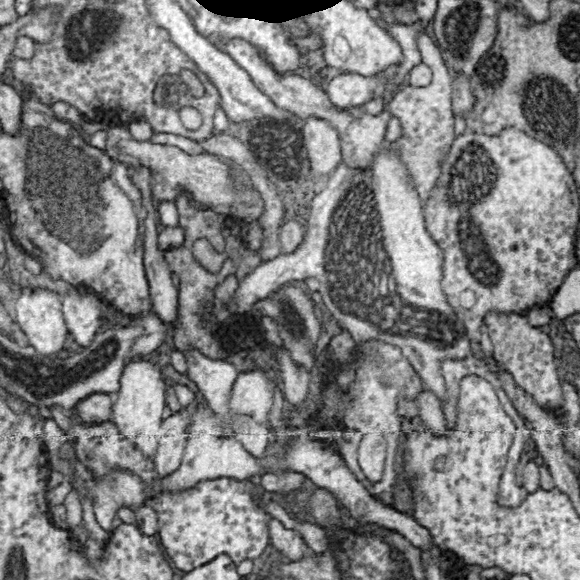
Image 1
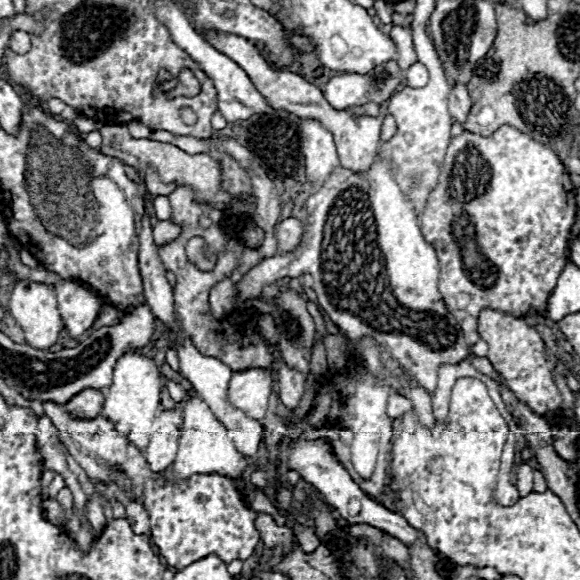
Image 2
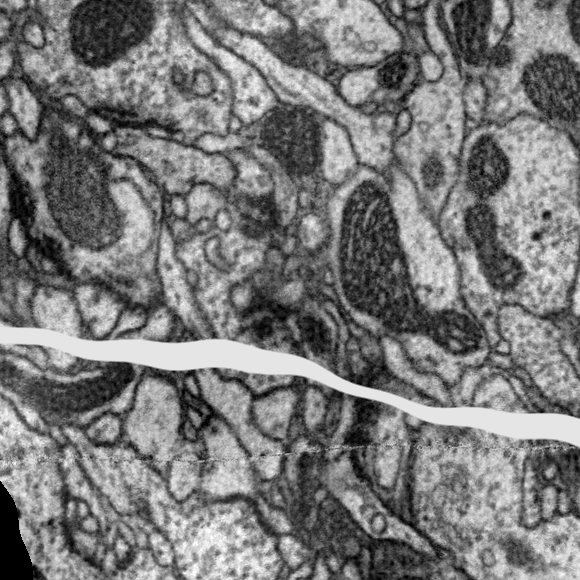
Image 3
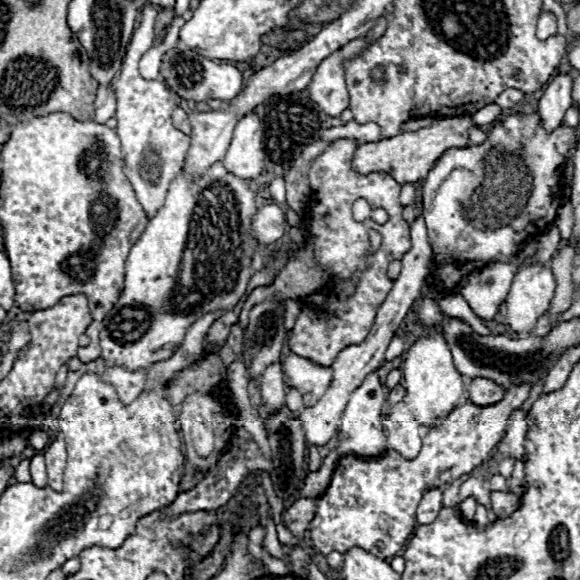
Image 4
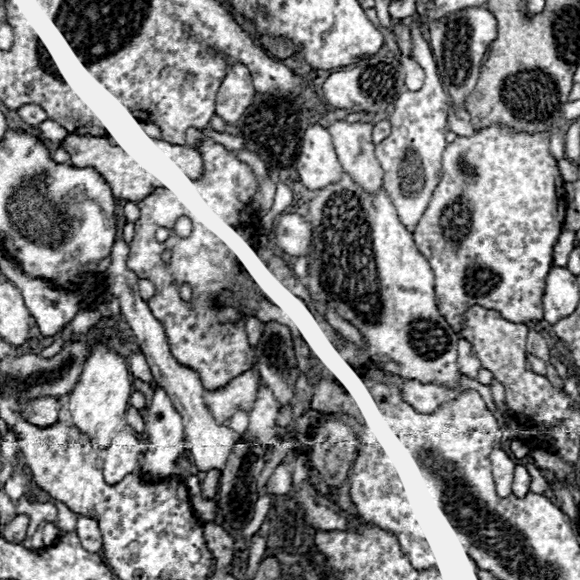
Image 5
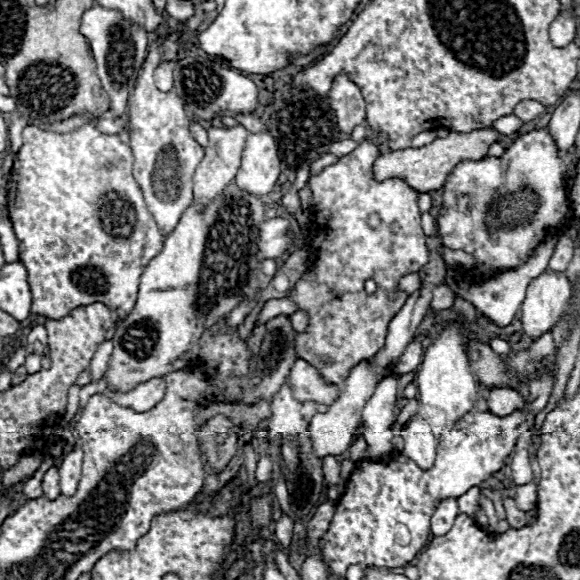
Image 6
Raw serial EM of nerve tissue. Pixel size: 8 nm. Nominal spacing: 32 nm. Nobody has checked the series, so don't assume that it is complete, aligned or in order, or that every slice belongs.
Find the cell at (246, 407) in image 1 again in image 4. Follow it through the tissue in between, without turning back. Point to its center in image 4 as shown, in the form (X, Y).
(312, 381)

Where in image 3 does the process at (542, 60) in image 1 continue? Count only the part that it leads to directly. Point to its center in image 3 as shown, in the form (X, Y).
(543, 65)

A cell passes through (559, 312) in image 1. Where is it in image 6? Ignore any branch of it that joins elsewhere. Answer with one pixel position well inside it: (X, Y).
(11, 292)

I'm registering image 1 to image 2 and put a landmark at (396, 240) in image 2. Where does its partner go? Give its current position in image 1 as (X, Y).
(400, 240)

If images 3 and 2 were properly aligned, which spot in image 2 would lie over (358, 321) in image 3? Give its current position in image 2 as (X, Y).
(337, 319)

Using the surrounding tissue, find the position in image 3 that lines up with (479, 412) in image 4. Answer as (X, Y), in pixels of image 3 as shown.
(108, 450)

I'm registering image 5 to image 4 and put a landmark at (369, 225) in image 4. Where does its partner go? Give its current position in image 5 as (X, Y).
(174, 242)

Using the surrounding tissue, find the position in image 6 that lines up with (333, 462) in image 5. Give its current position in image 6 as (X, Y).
(218, 452)

